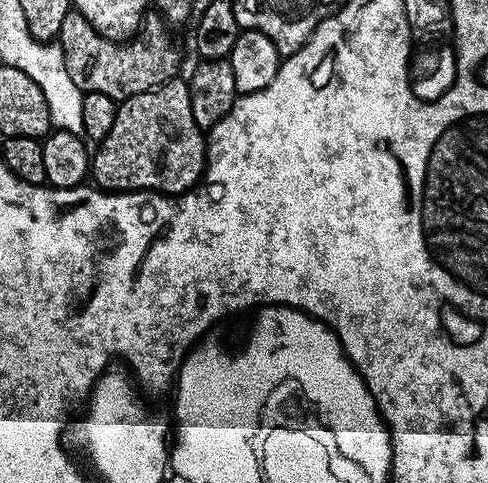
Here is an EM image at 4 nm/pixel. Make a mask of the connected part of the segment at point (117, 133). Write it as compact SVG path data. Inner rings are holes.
M175 77L152 91L145 91L118 103L118 112L112 121L112 129L102 142L97 144L92 155L92 179L101 190L111 193L148 191L161 193L167 197L177 197L178 189L174 189L174 185L180 183L176 183L174 177L184 177L188 169L196 167L194 161L198 161L200 170L205 172L206 135L192 113L189 82L182 80L181 83L180 80L181 78Z

